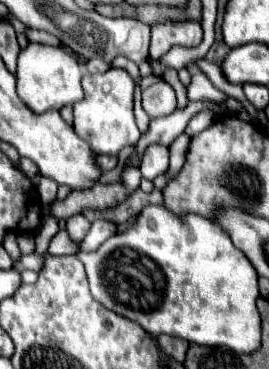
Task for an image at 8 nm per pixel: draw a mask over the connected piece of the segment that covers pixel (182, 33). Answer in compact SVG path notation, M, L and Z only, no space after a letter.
M174 22L174 24L158 24L152 26L152 42L150 56L154 60L162 58L172 46L198 46L202 42L202 28L198 22Z

